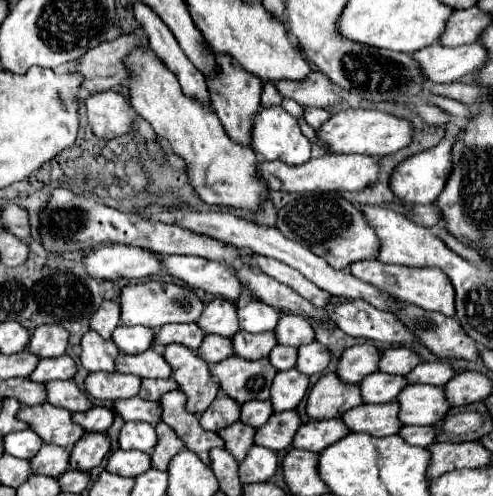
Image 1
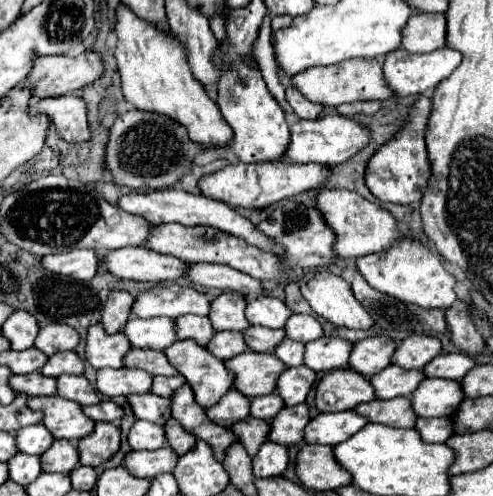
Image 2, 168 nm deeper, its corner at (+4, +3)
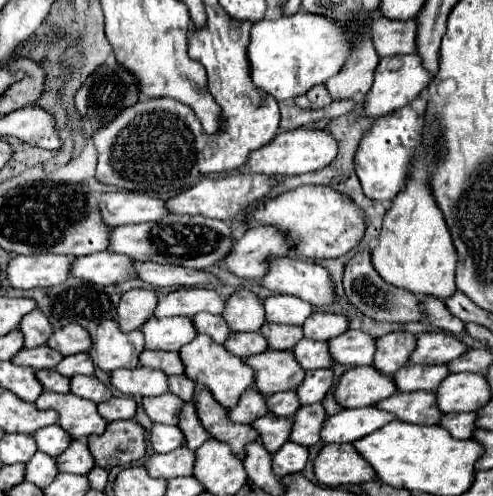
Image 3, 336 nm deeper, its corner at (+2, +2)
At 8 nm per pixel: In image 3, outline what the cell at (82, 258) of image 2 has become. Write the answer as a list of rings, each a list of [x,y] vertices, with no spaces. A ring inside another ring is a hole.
[[[55,254],[13,256],[7,264],[7,280],[13,288],[29,290],[37,286],[57,286],[67,280],[67,264],[71,258]]]

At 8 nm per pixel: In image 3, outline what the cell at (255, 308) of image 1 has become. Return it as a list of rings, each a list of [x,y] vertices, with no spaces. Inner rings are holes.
[[[273,294],[263,304],[267,312],[267,322],[275,322],[275,324],[301,326],[313,312],[313,306],[307,304],[305,300],[299,300],[297,296],[285,296],[285,294]]]

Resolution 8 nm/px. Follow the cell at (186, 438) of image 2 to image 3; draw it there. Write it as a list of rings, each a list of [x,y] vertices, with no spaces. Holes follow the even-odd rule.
[[[191,398],[191,400],[183,406],[183,410],[181,410],[179,428],[183,430],[183,434],[185,434],[185,438],[187,438],[185,446],[187,446],[187,448],[193,448],[193,450],[197,450],[203,442],[207,442],[207,440],[211,438],[211,434],[203,428],[203,424],[201,424],[201,420],[199,420],[199,416],[197,416],[195,400],[193,400],[193,398]]]

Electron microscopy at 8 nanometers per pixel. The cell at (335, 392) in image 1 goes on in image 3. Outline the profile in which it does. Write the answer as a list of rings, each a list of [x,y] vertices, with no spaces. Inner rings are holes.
[[[353,366],[341,376],[335,398],[343,408],[361,408],[375,406],[395,392],[397,386],[391,376],[381,374],[371,366]]]

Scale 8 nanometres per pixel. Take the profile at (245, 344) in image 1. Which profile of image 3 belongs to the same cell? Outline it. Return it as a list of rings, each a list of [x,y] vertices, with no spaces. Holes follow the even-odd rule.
[[[263,324],[263,336],[273,350],[293,350],[295,344],[303,338],[303,326],[285,326],[285,324]]]

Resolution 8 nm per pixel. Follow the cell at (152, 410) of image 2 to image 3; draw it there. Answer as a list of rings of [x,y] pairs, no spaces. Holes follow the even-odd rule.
[[[171,392],[155,396],[155,398],[143,398],[143,406],[145,406],[149,418],[159,424],[177,424],[183,404],[185,402],[179,400]]]

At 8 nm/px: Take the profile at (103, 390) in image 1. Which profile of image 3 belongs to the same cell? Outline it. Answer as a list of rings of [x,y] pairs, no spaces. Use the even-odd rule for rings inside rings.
[[[137,366],[133,370],[111,372],[113,386],[127,396],[159,396],[169,390],[169,376],[163,370]]]

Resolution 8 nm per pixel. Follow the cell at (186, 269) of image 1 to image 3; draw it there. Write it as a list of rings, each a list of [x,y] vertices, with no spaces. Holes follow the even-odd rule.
[[[95,252],[89,256],[75,256],[69,276],[79,278],[83,282],[109,286],[117,284],[123,278],[135,278],[131,276],[131,262],[127,256],[115,256],[115,252]]]

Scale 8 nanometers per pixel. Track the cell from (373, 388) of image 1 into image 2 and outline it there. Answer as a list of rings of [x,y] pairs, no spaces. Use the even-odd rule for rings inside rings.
[[[389,365],[383,371],[369,377],[369,381],[375,389],[377,399],[393,399],[393,397],[409,397],[411,391],[415,391],[415,387],[423,381],[423,375],[421,371],[415,369],[407,371],[397,365]]]

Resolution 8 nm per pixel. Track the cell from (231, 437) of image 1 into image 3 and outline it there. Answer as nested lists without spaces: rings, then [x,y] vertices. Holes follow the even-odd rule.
[[[267,414],[267,416],[257,418],[251,426],[255,426],[255,430],[261,432],[259,436],[261,436],[263,446],[269,452],[275,454],[289,440],[289,434],[291,434],[291,428],[293,428],[293,420]]]

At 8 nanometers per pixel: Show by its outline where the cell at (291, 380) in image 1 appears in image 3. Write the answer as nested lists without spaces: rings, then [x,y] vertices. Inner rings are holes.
[[[331,370],[307,372],[303,384],[299,384],[299,388],[297,388],[299,400],[303,400],[303,404],[323,402],[323,398],[331,390],[331,386],[333,386],[333,372]]]

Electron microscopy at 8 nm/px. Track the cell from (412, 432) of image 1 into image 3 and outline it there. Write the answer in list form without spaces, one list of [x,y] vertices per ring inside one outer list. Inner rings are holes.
[[[467,412],[467,414],[445,414],[441,418],[441,426],[447,428],[451,432],[451,436],[459,438],[459,440],[467,440],[473,436],[473,432],[477,430],[475,426],[477,420],[477,412]]]

